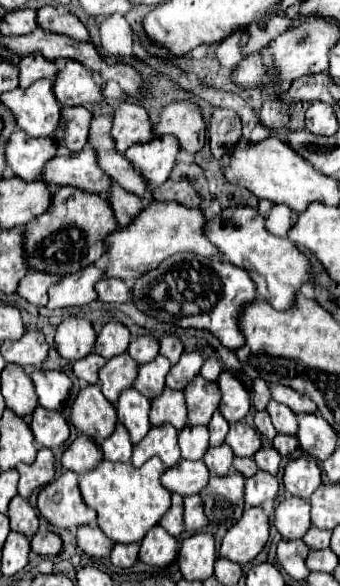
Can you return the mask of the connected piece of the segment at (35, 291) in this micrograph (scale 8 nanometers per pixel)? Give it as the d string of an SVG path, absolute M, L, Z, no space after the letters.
M32 270L26 274L26 278L20 280L20 286L16 292L36 306L46 306L48 288L54 286L54 282L58 282L58 278L62 278L62 276L60 274L40 274L38 270Z

